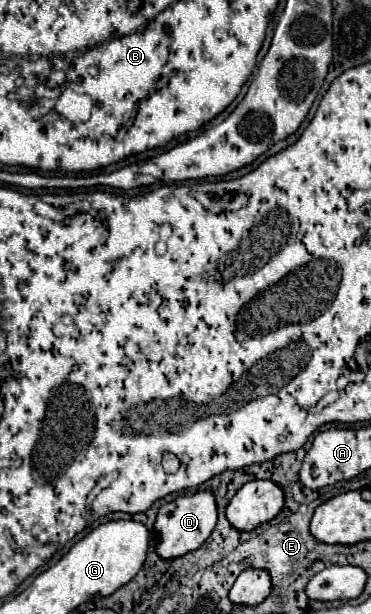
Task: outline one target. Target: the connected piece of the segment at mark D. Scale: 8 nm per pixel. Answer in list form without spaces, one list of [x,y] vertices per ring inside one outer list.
[[[194,492],[188,496],[178,496],[176,500],[164,504],[158,510],[156,522],[154,522],[154,534],[156,534],[156,554],[162,560],[174,560],[188,552],[198,550],[206,538],[212,534],[216,526],[216,502],[210,492]]]

